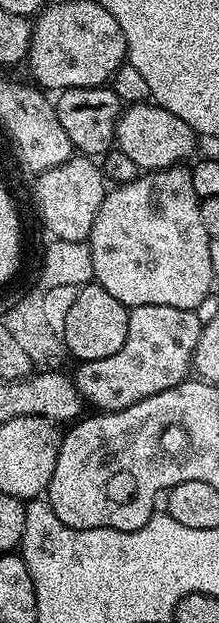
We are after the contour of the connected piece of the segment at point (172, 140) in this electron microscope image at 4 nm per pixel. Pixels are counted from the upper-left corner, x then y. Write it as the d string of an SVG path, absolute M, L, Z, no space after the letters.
M153 101L131 103L119 114L114 124L114 137L116 147L128 155L129 160L134 161L139 172L162 171L166 167L177 167L187 162L186 158L194 151L194 139L196 133L180 117L168 113L168 109L158 106Z

